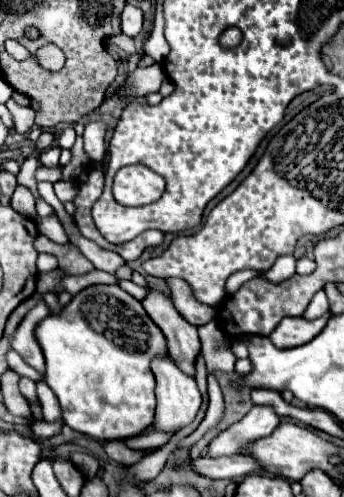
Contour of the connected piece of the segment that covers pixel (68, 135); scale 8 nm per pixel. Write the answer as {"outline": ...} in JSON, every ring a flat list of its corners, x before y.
{"outline":[[69,126,69,128,65,128,65,130,57,136,57,146,59,146,59,148,65,148,65,150,71,150,73,144,75,144,75,130,73,130,73,126]]}

